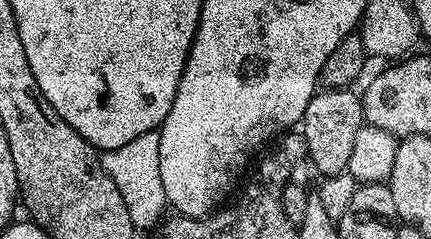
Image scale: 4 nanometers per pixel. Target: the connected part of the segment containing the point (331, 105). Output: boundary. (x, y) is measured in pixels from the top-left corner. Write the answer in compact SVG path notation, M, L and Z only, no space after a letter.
M353 88L335 89L333 91L318 91L308 103L302 116L300 132L306 140L306 157L308 158L315 174L322 177L331 177L346 172L348 158L352 155L352 147L356 144L356 131L363 124L362 98Z

